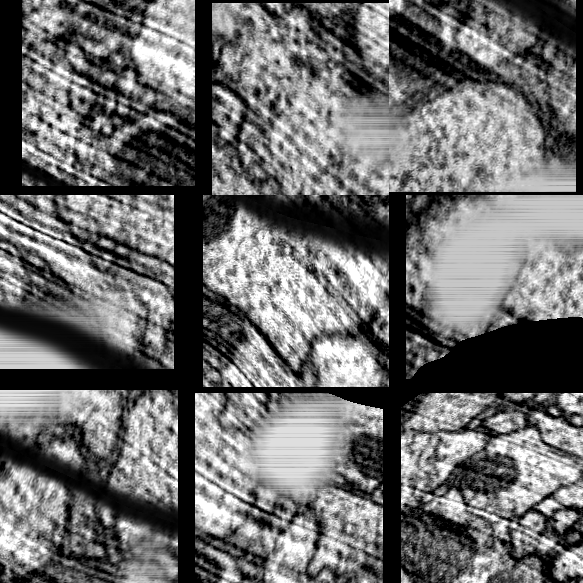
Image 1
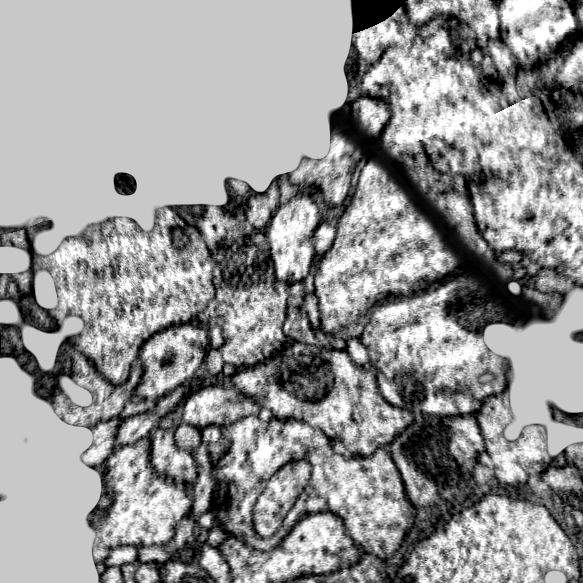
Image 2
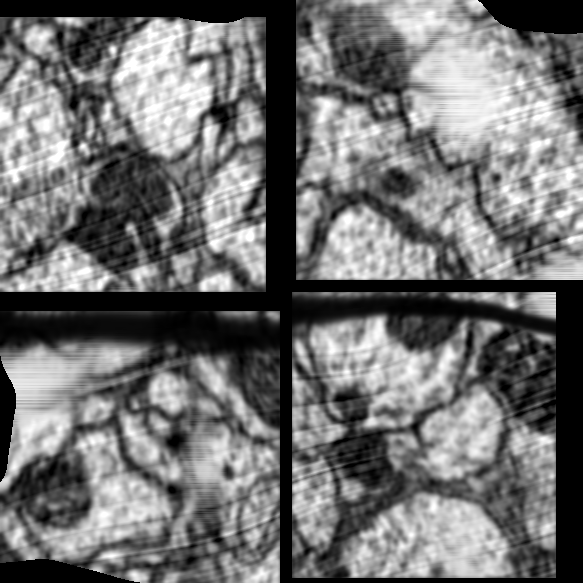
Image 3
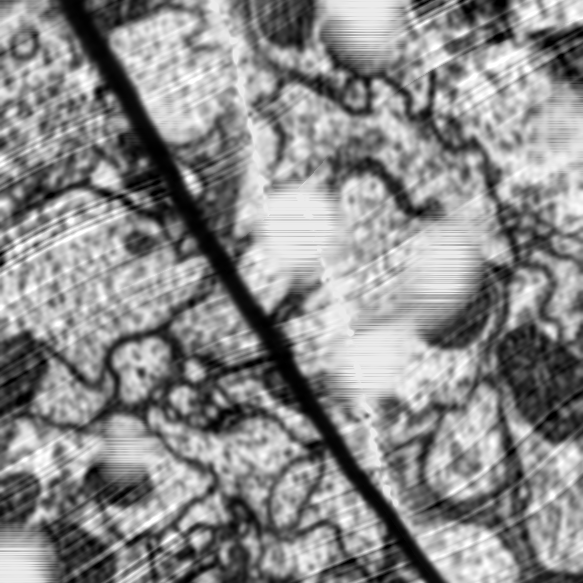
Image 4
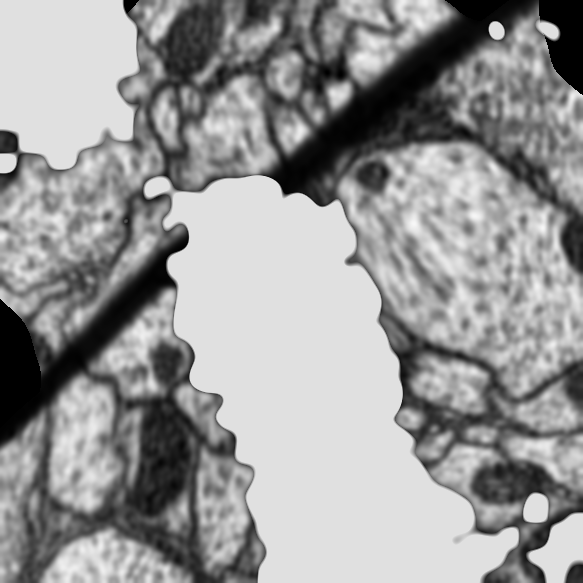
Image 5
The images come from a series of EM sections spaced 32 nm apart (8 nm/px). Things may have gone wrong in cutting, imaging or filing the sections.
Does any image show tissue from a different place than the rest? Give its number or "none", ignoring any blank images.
none

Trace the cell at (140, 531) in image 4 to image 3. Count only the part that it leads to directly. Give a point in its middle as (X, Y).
(89, 500)

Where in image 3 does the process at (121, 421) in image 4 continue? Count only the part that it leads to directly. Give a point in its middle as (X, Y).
(96, 409)

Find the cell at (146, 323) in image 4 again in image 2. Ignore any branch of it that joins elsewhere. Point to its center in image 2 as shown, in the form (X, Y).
(105, 264)

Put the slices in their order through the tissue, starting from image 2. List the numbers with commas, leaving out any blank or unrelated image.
2, 3, 5, 1, 4

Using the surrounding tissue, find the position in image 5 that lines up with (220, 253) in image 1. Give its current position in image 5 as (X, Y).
(582, 295)

